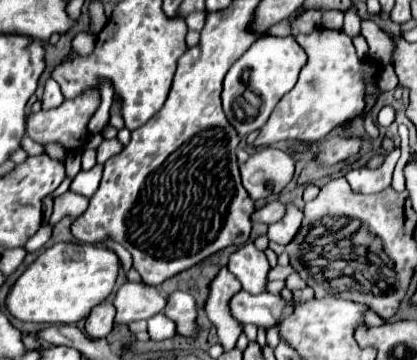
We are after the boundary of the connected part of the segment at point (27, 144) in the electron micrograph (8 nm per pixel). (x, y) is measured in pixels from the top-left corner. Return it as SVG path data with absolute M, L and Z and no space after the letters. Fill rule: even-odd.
M24 135L22 138L21 147L28 153L28 155L36 156L45 153L44 147L34 142L27 135Z

